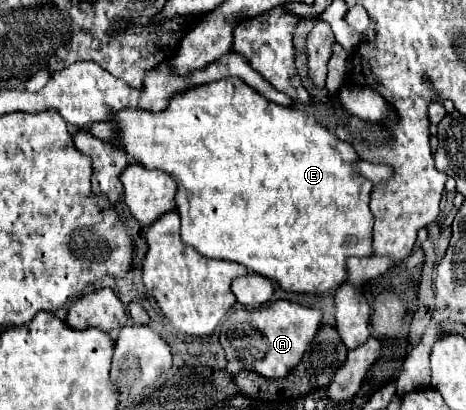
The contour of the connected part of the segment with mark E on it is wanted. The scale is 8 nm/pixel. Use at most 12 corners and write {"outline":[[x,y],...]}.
{"outline":[[243,81],[123,109],[181,237],[291,293],[373,255],[373,183]]}

